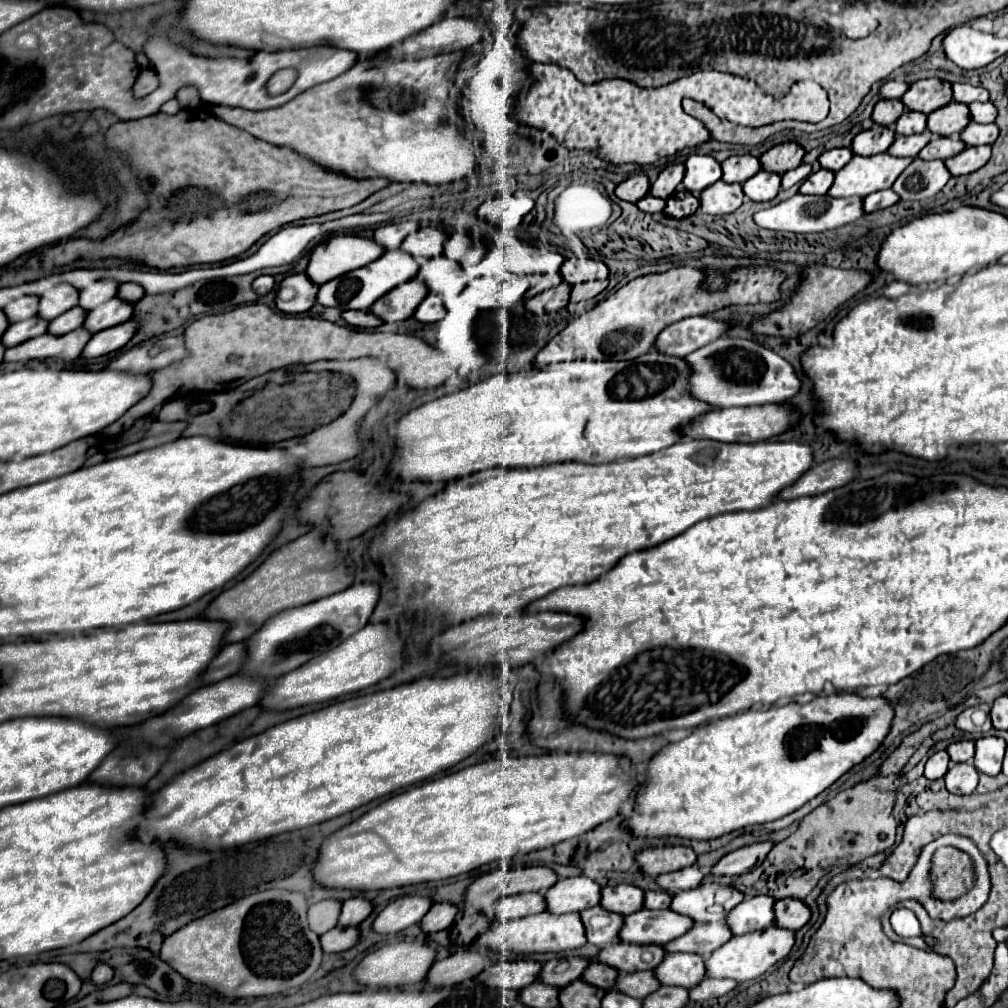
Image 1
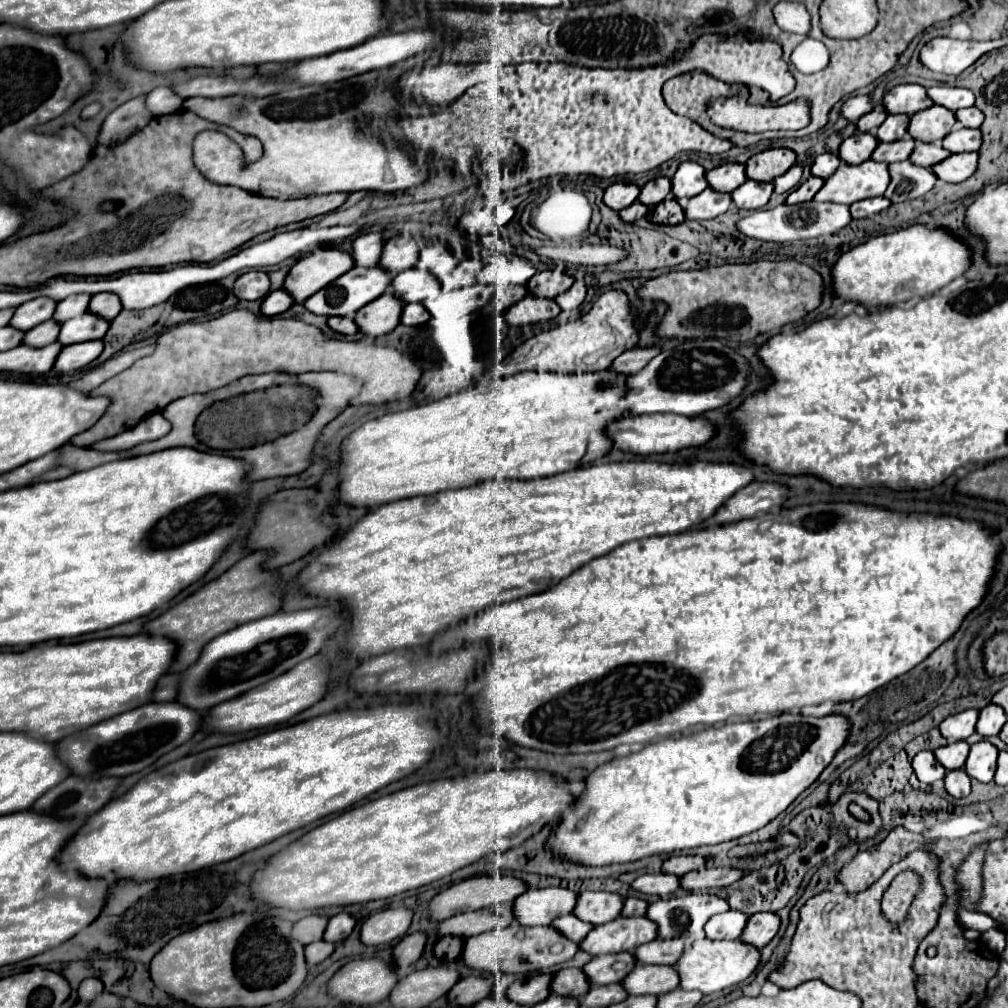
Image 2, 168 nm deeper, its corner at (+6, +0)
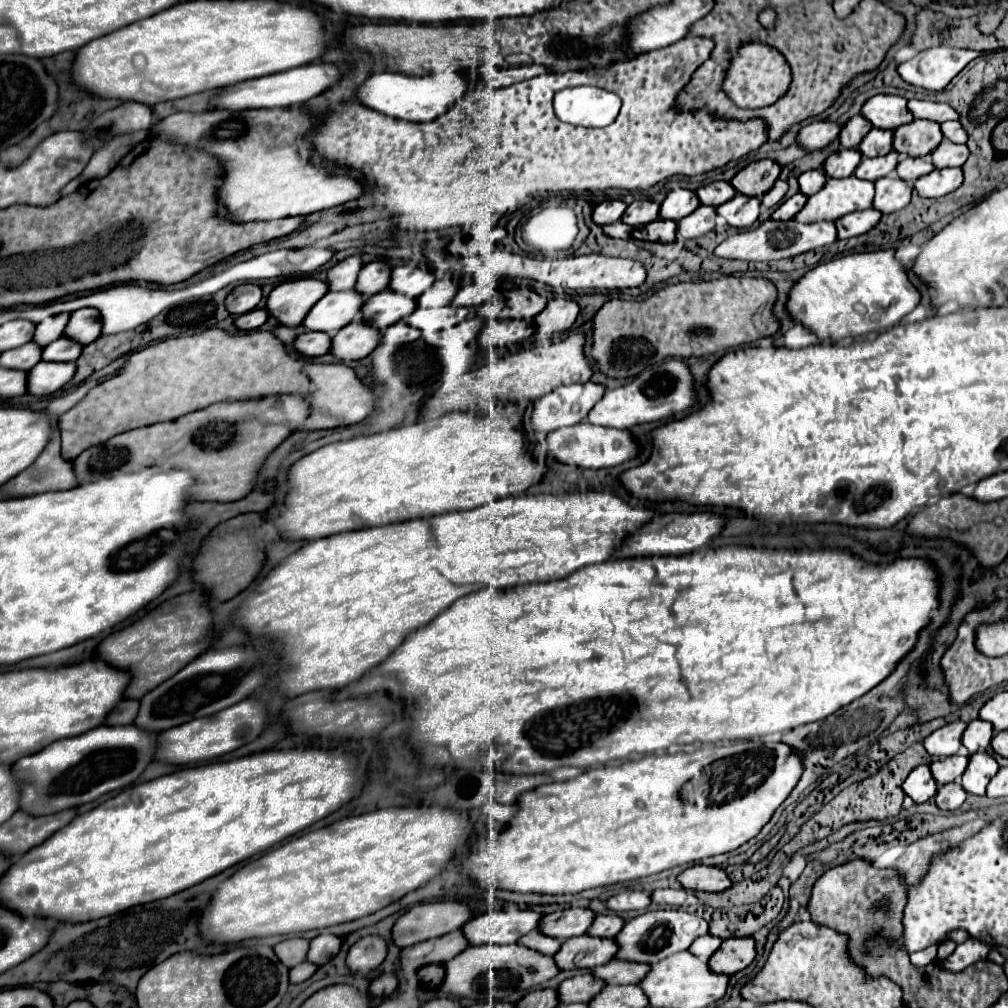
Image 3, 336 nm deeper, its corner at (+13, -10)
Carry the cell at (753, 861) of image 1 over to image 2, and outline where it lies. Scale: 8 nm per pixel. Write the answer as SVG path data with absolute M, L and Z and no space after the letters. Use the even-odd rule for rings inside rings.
M701 869L691 871L679 879L681 889L685 891L697 891L697 889L709 889L709 887L727 887L735 881L739 881L743 873L739 869Z

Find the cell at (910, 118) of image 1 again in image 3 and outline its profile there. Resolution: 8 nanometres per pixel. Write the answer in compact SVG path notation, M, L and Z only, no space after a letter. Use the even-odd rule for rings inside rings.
M872 129L862 139L858 149L862 149L862 155L866 155L866 157L888 155L892 151L892 139L894 139L892 131L888 131L888 129Z

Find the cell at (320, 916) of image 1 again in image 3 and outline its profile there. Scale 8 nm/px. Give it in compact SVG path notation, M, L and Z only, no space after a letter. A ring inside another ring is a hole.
M292 937L292 939L284 939L278 945L274 945L274 951L276 951L278 959L284 961L286 967L294 967L296 963L302 963L306 959L308 945L310 945L308 939Z

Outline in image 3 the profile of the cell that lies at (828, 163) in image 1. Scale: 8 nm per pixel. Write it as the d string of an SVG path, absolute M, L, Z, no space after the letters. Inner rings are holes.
M822 169L806 171L806 173L802 173L802 175L798 177L798 183L800 183L800 193L804 193L804 195L810 197L810 195L818 193L818 191L824 187L826 175L824 175Z

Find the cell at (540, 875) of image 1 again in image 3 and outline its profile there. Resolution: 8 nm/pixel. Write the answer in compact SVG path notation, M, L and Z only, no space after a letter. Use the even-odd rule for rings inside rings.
M458 901L416 905L396 921L392 929L392 939L398 947L410 947L424 939L462 929L462 925L472 919L472 915L472 909Z

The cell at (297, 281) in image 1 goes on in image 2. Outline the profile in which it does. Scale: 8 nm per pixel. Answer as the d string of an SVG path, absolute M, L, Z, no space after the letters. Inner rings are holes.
M279 289L279 291L269 293L269 295L263 299L263 303L261 303L261 313L267 315L267 317L273 317L273 315L279 315L279 313L287 311L291 305L293 305L291 295L289 295L285 289Z

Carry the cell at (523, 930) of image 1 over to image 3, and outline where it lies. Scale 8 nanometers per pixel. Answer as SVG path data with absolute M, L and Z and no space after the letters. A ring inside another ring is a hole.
M470 945L466 951L456 955L456 959L450 959L446 965L446 979L444 989L452 997L466 997L474 1001L484 999L506 999L514 991L532 989L534 985L540 985L548 979L552 979L560 969L554 961L554 957L538 953L534 949L528 949L524 945Z

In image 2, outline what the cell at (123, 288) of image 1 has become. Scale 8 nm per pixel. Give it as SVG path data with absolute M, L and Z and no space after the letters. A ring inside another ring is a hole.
M97 293L91 297L91 305L87 307L87 311L99 313L99 317L107 317L107 321L111 321L121 311L121 301L113 293Z

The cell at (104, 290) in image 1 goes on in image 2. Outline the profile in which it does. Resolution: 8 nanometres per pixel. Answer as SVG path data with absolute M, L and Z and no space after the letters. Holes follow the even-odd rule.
M83 293L83 295L71 295L71 297L63 299L63 301L59 301L59 303L57 303L57 309L55 309L55 315L53 315L53 321L63 323L63 321L73 319L73 317L77 317L79 313L87 311L89 299L91 299L91 295L85 295L85 293Z

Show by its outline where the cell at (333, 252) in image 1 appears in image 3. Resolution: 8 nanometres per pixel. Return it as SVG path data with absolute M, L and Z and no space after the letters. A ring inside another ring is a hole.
M300 277L284 281L272 289L268 295L268 313L276 317L282 325L296 327L308 315L308 307L322 299L328 291L328 283L314 277Z

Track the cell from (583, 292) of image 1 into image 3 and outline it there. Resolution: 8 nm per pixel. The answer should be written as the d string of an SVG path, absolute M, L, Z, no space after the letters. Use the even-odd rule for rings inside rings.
M556 295L548 301L546 309L534 317L538 333L554 333L566 331L574 325L578 317L578 303L566 295Z

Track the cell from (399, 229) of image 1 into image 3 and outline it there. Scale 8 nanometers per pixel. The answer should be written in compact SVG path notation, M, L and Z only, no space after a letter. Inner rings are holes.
M350 255L350 257L346 257L344 261L336 263L336 265L328 271L330 289L332 289L332 291L348 291L348 289L354 289L362 265L364 265L364 263L362 263L360 255Z

